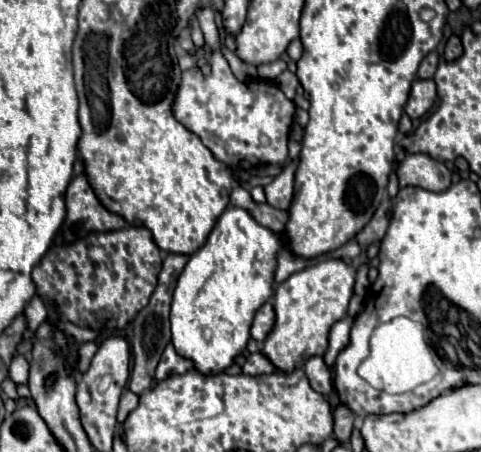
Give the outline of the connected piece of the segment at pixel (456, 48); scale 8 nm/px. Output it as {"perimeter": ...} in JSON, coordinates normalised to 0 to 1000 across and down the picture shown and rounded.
{"perimeter":[[[940,80],[940,84],[931,88],[931,97],[927,97],[923,128],[927,128],[931,137],[940,137],[940,133],[948,133],[948,128],[956,128],[956,124],[960,124],[960,97],[956,97],[956,84],[952,84],[952,80]]]}

